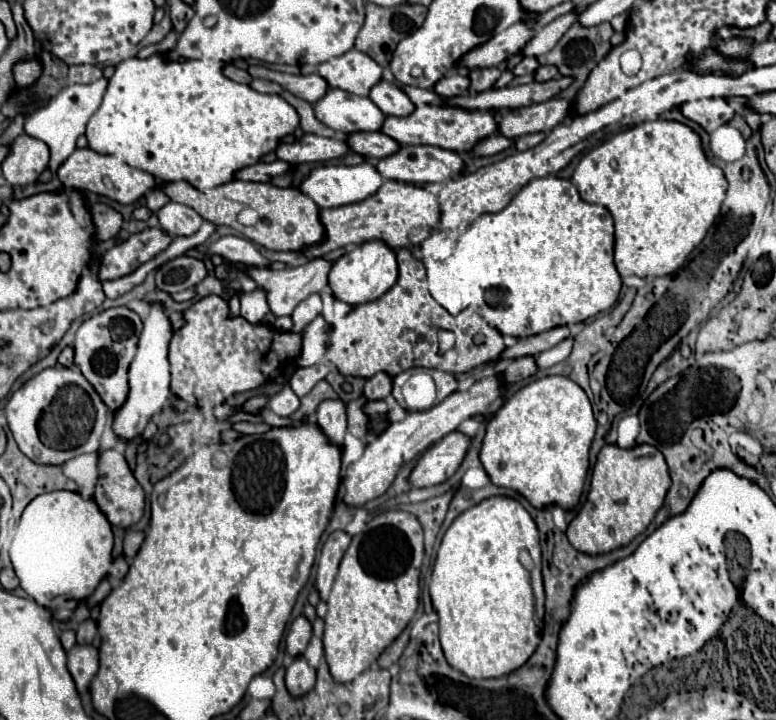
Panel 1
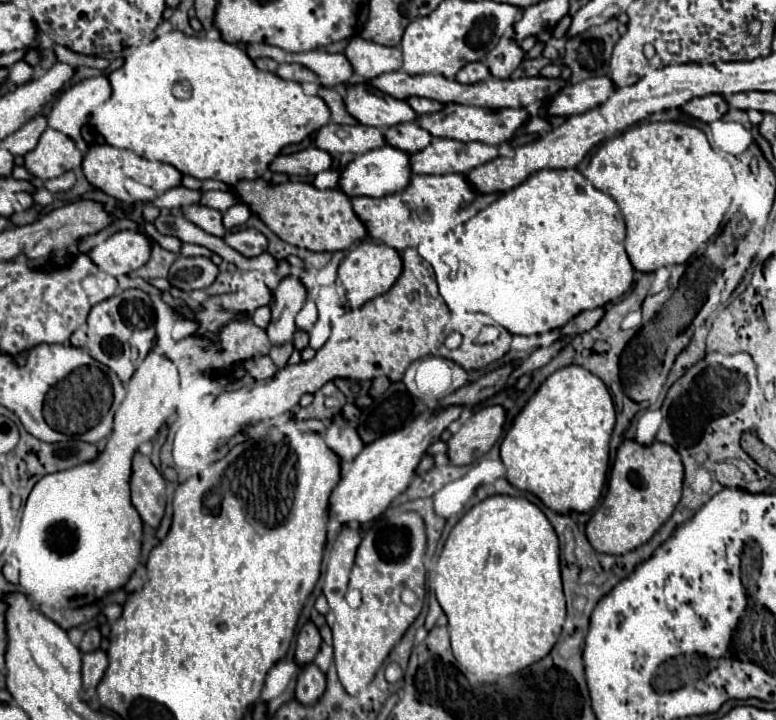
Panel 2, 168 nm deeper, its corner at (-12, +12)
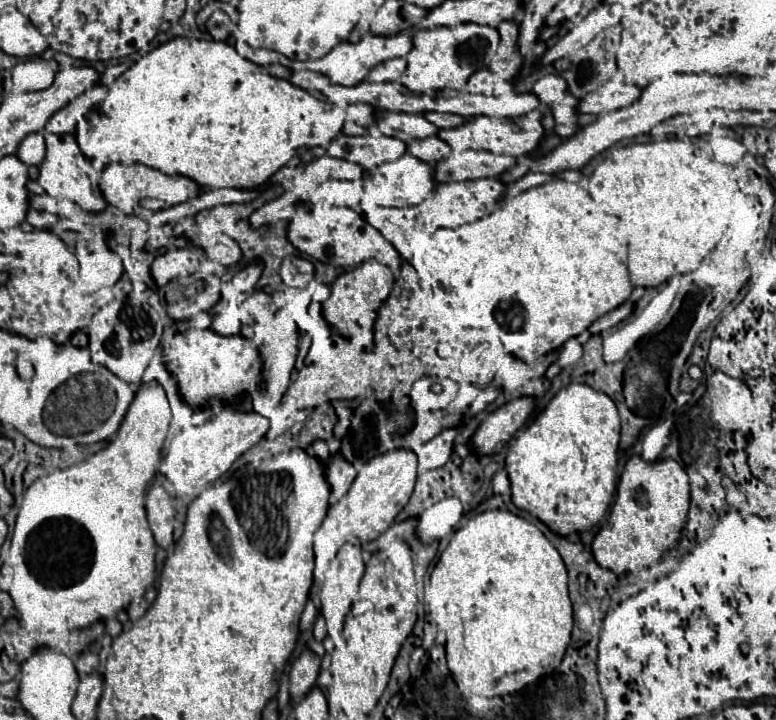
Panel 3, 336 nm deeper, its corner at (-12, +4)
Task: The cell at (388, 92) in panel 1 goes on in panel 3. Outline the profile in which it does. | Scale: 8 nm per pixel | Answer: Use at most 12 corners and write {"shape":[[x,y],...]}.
{"shape":[[425,113],[437,129],[451,129],[463,123],[453,113]]}

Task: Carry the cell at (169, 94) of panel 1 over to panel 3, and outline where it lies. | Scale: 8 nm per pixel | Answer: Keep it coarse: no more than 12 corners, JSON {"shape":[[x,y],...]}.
{"shape":[[225,41],[137,59],[89,159],[255,189],[343,115]]}

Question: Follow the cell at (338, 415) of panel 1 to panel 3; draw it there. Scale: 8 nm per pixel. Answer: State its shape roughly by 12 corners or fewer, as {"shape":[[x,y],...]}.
{"shape":[[341,453],[327,461],[327,481],[335,495],[347,491],[357,475]]}

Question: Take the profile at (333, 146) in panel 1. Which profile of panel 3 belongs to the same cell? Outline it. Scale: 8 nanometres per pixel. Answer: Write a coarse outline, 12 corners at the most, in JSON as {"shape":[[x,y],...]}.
{"shape":[[375,125],[367,135],[335,137],[327,153],[363,169],[407,153]]}

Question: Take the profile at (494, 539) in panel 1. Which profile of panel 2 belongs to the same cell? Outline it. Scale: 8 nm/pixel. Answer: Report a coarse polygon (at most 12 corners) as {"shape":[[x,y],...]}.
{"shape":[[491,495],[435,573],[453,655],[505,677],[565,621],[559,539]]}

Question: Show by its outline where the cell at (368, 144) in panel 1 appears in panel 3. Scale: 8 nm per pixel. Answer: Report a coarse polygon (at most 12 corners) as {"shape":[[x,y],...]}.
{"shape":[[433,135],[407,143],[407,153],[425,163],[451,155],[451,147]]}

